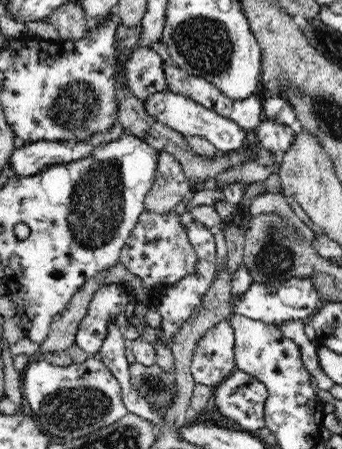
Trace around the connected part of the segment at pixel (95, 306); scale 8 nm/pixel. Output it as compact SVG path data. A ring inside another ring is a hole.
M116 283L101 286L95 291L87 314L79 322L74 340L89 356L100 352L107 336L109 316L117 316L121 310L125 311L129 302L136 301L136 298L127 294L131 294L131 290Z

